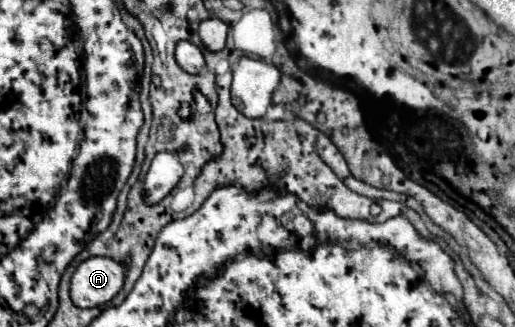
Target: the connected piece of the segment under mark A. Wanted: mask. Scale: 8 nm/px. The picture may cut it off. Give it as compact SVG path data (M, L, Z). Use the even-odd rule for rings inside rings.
M106 256L88 258L76 268L72 276L72 302L78 308L102 306L120 292L124 278L126 270L120 262Z

